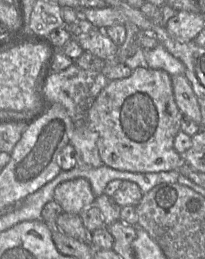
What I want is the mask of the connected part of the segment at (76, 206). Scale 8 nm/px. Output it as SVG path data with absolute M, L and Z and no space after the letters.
M75 178L59 184L54 189L54 200L63 212L79 215L84 207L94 202L95 196L88 180Z

